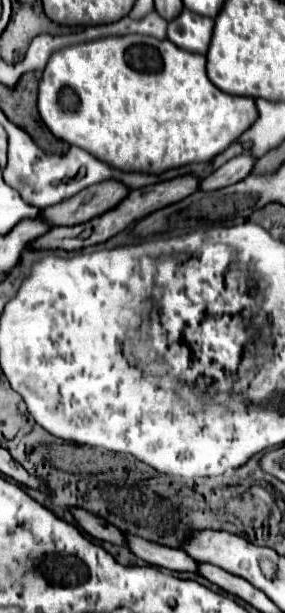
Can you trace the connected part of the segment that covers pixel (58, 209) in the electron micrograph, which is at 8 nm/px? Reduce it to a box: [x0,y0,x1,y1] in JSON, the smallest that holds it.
[40,180,128,226]

